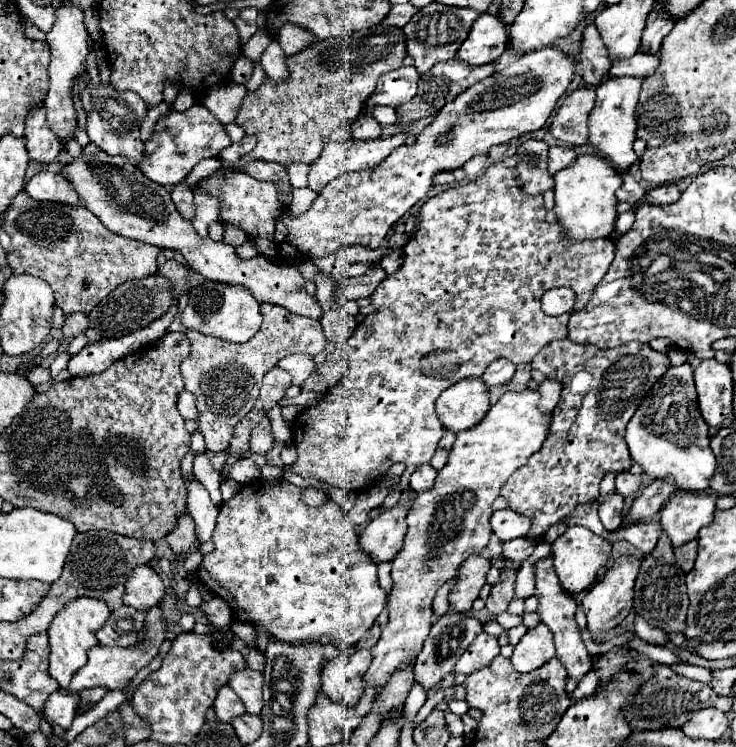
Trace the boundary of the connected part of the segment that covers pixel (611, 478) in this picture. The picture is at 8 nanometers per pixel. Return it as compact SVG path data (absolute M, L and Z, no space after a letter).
M608 473L604 479L602 479L600 483L600 496L597 499L597 502L602 503L606 493L614 493L615 492L615 478L616 473Z

